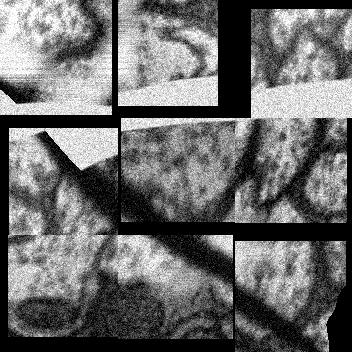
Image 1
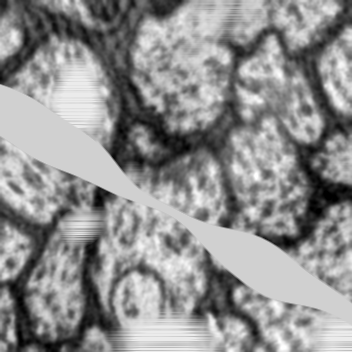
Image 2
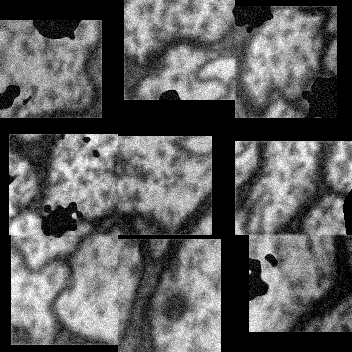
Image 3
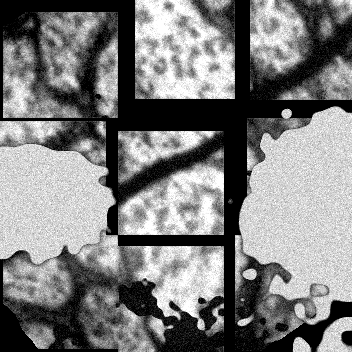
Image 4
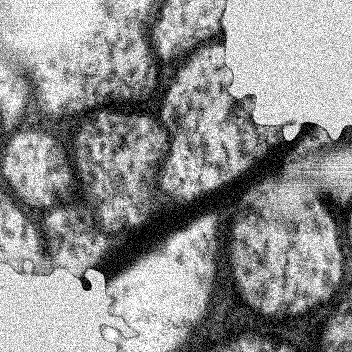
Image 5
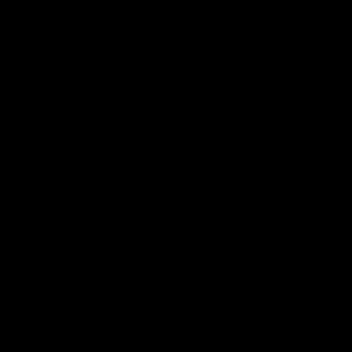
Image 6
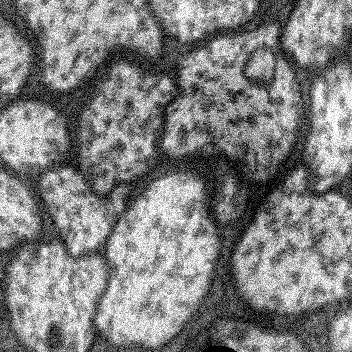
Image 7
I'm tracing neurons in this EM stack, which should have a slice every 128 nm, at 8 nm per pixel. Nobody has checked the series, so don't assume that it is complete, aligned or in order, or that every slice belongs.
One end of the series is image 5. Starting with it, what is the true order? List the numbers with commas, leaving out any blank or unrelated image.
5, 4, 7, 2, 3, 1

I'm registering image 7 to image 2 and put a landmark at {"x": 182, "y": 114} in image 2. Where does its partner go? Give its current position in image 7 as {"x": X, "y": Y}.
{"x": 181, "y": 201}

